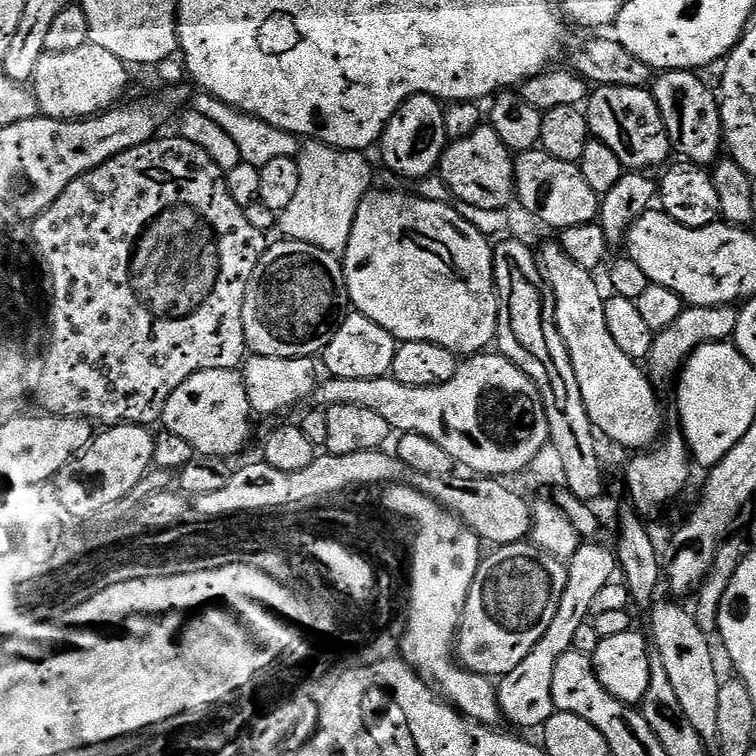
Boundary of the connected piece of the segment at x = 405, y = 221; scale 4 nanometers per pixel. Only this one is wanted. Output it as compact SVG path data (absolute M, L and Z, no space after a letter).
M369 191L362 198L358 206L358 214L354 214L354 226L350 230L350 238L346 242L342 253L342 267L344 270L344 286L348 289L348 300L355 311L360 312L366 318L378 322L389 334L396 337L397 341L417 340L418 342L430 342L443 348L448 348L457 354L480 354L485 351L487 344L491 345L496 338L498 326L498 310L500 300L496 297L496 279L492 266L493 245L488 244L486 237L480 233L476 224L471 224L459 207L451 208L440 200L423 200L420 196L407 196L404 192L376 192Z

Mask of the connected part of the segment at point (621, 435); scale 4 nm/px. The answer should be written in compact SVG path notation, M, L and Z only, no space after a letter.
M558 242L538 248L538 259L548 285L552 287L556 325L570 354L574 378L578 378L578 390L582 390L582 402L586 402L586 414L590 414L593 428L603 439L605 436L624 448L647 450L653 447L662 435L657 389L649 373L637 361L622 354L622 349L610 335L604 314L606 296L596 285L597 277L582 270L582 266L572 261Z

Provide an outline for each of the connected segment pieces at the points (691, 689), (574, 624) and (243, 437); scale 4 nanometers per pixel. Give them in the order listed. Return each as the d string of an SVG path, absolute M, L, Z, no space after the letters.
M656 602L651 605L650 611L652 611L650 644L654 649L654 655L662 658L662 667L665 668L671 685L674 686L674 694L690 726L698 730L705 745L715 745L718 734L718 690L722 678L716 673L714 654L710 654L708 636L702 634L695 615L689 609L687 612L676 604Z
M584 542L576 553L567 561L568 581L562 590L562 602L558 602L558 610L550 626L546 626L546 634L538 638L534 650L510 670L510 674L499 677L496 697L500 703L500 714L505 721L509 720L516 728L543 729L544 724L556 711L552 687L554 686L554 666L558 666L558 658L562 654L573 651L572 641L578 626L589 619L594 600L598 592L607 584L613 583L618 572L616 553L611 547L603 548L600 542Z
M227 368L202 370L186 378L186 382L170 394L164 407L162 424L165 429L184 438L196 454L236 458L252 432L252 419L254 413L250 398L246 398L244 377L239 371Z

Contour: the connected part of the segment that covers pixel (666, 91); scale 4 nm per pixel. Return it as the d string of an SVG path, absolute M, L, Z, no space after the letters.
M695 71L660 72L653 79L650 91L658 102L673 153L687 163L712 166L721 159L724 142L720 102L717 93L713 89L711 92L696 76L699 75Z

